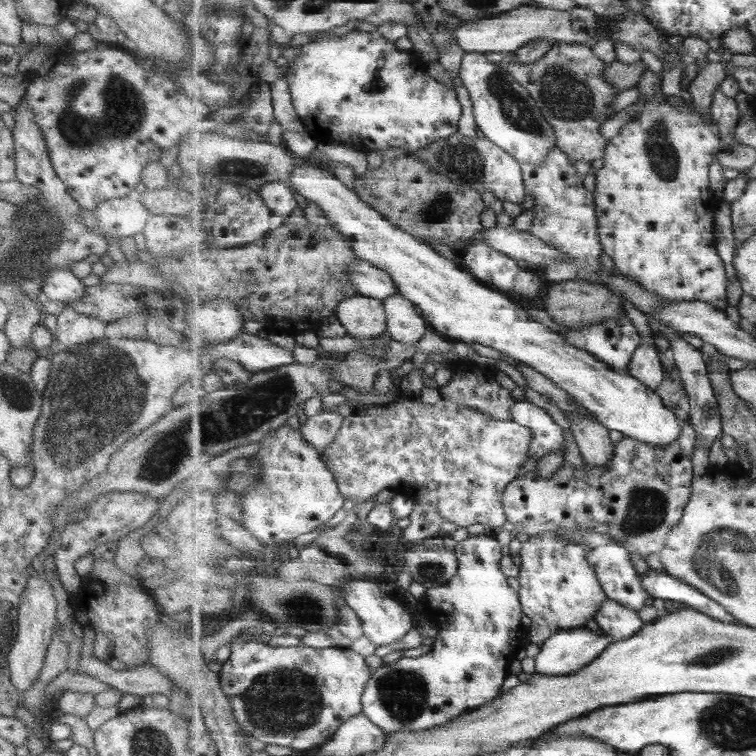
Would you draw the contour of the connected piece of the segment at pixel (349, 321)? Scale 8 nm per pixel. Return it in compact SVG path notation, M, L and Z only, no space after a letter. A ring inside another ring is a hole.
M362 295L347 298L336 315L348 334L360 341L378 338L389 332L387 306L377 298Z

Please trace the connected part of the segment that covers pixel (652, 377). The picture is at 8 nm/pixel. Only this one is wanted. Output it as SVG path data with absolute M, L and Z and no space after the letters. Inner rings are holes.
M656 342L653 344L642 343L639 350L636 350L630 369L632 375L647 383L655 391L662 386L666 379L664 377L666 370L660 360L660 349L656 346Z

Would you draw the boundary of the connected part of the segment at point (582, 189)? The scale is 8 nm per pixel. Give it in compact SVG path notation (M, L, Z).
M556 147L541 166L523 165L528 195L535 197L535 205L531 210L534 223L530 232L546 242L551 242L569 256L569 262L546 266L546 278L552 283L576 279L598 282L597 270L602 266L600 254L605 251L596 192L590 192L586 188L584 181L578 176L574 161L570 154Z

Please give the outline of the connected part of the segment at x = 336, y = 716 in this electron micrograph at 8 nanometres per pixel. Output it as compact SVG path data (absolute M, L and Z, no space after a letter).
M240 634L217 667L238 722L256 740L312 750L328 744L341 726L363 713L363 695L374 676L363 654L351 647L270 646L248 637Z

